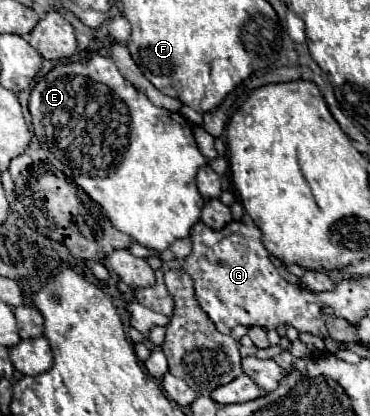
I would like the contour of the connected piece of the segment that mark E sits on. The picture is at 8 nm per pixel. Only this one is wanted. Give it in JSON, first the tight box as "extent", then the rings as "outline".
{"extent":[30,52,208,250],"outline":[[[90,52],[84,60],[80,62],[68,62],[68,64],[56,64],[54,70],[50,70],[32,90],[32,96],[30,96],[30,114],[32,114],[32,124],[34,124],[34,134],[40,142],[40,146],[44,148],[46,152],[46,158],[58,168],[62,170],[68,178],[72,178],[94,202],[98,202],[102,206],[102,210],[106,212],[106,216],[110,218],[112,226],[124,234],[128,234],[130,238],[134,238],[138,244],[146,246],[148,250],[166,250],[168,246],[172,246],[172,242],[180,240],[180,238],[188,238],[190,236],[190,230],[192,226],[200,220],[200,210],[204,206],[204,200],[200,196],[200,192],[196,190],[196,170],[204,164],[208,164],[208,160],[202,156],[202,152],[198,150],[196,146],[196,140],[194,140],[194,134],[192,134],[192,126],[190,122],[178,114],[178,112],[170,112],[170,110],[164,110],[164,108],[158,108],[154,106],[146,94],[142,94],[140,90],[136,90],[122,74],[120,70],[116,68],[114,60],[112,58],[104,58],[100,56],[98,52]]]}

